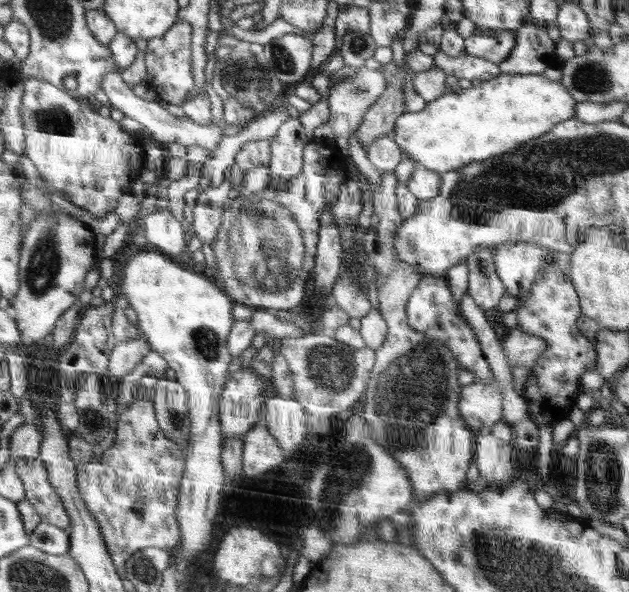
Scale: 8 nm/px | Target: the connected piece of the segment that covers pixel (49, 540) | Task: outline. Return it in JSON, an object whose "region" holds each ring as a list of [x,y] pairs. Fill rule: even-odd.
{"region":[[[41,521],[30,534],[30,545],[50,555],[66,554],[71,547],[71,534],[64,528]]]}

